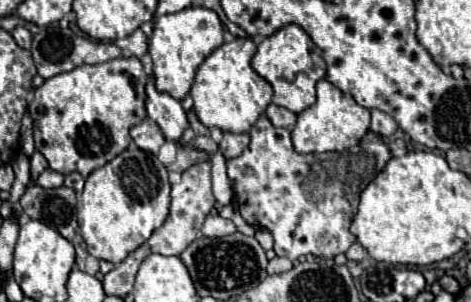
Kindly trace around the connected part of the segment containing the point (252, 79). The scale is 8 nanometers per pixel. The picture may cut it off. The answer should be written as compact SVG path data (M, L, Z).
M232 38L224 42L220 48L216 48L198 68L194 86L190 90L190 96L194 100L194 112L200 118L204 126L216 126L220 130L228 132L250 132L252 124L258 120L260 114L266 112L266 106L272 102L272 86L252 68L252 56L256 52L256 42L252 38Z

